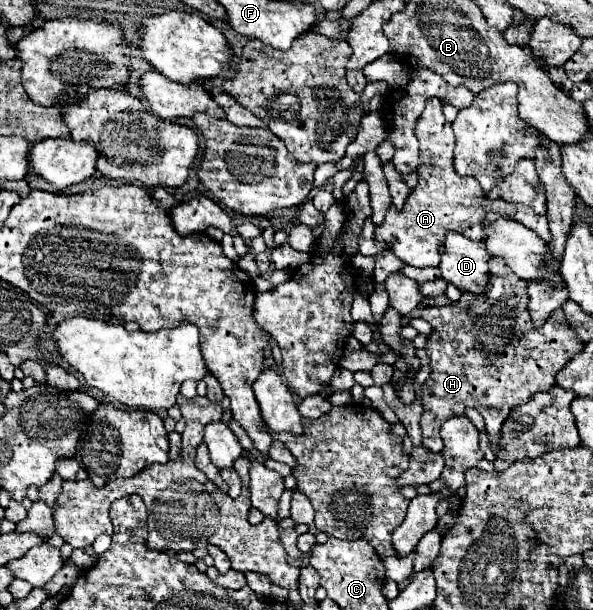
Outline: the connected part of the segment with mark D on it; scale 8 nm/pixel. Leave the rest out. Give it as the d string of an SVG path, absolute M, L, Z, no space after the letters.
M449 233L445 237L439 269L443 279L459 291L483 295L489 285L489 259L491 255L487 253L485 243L471 241L459 233Z

